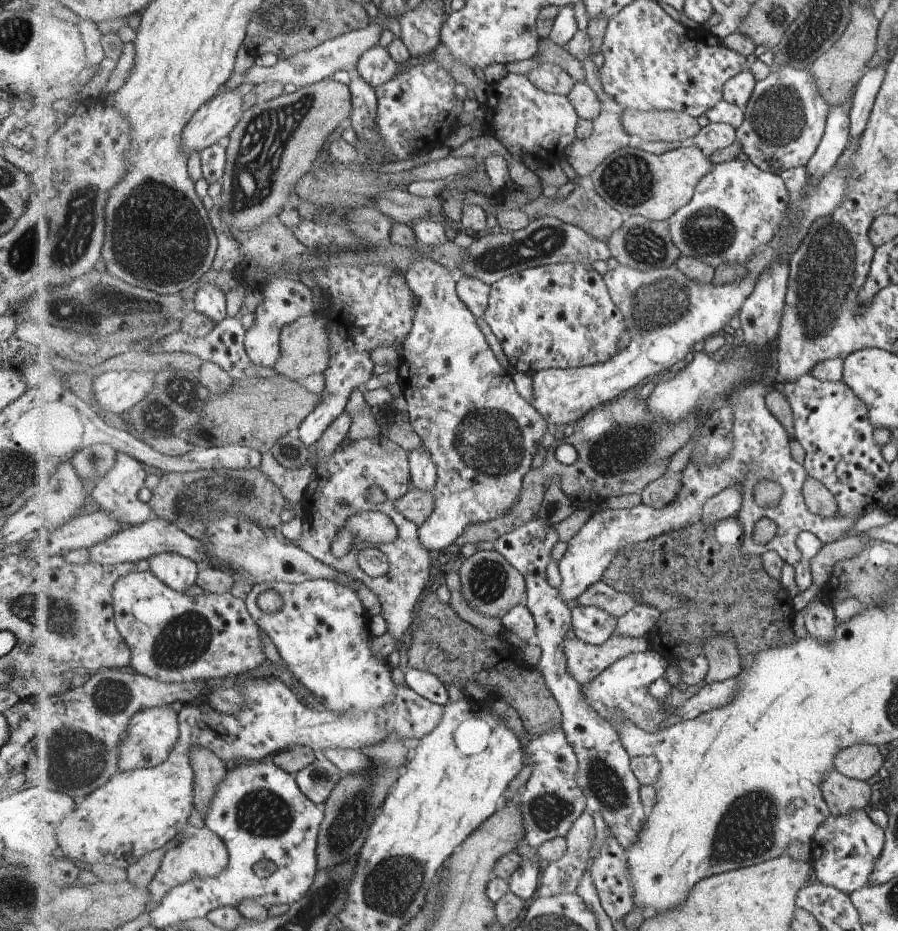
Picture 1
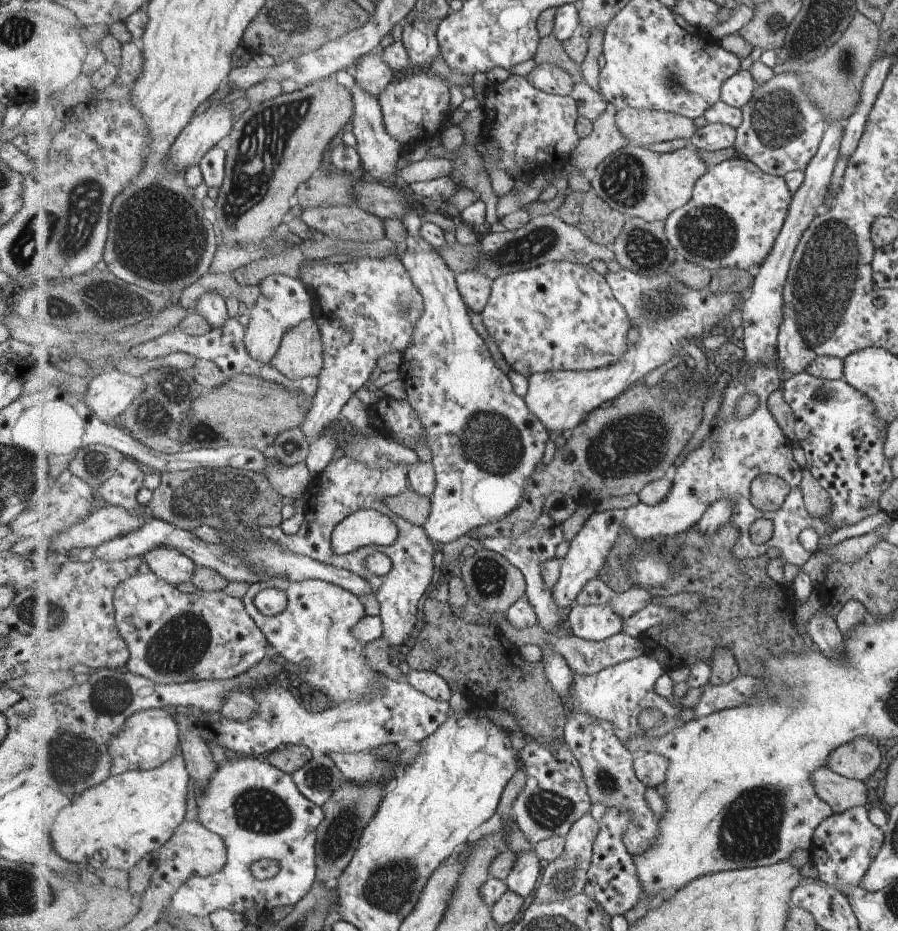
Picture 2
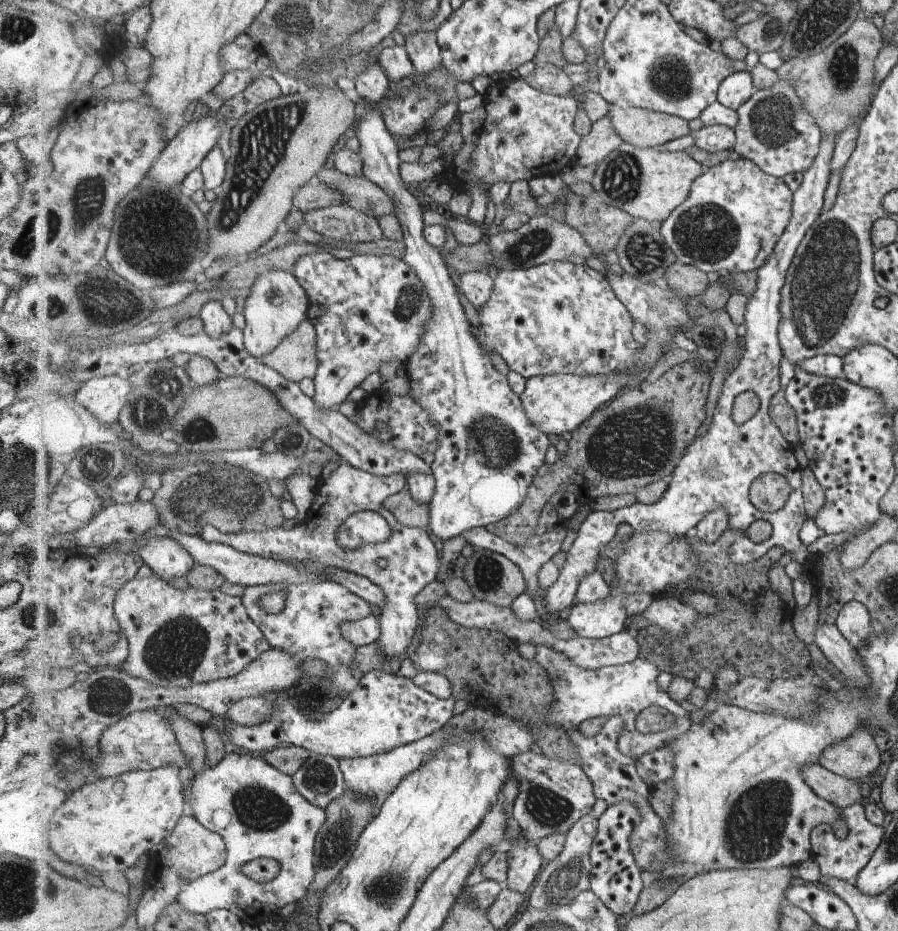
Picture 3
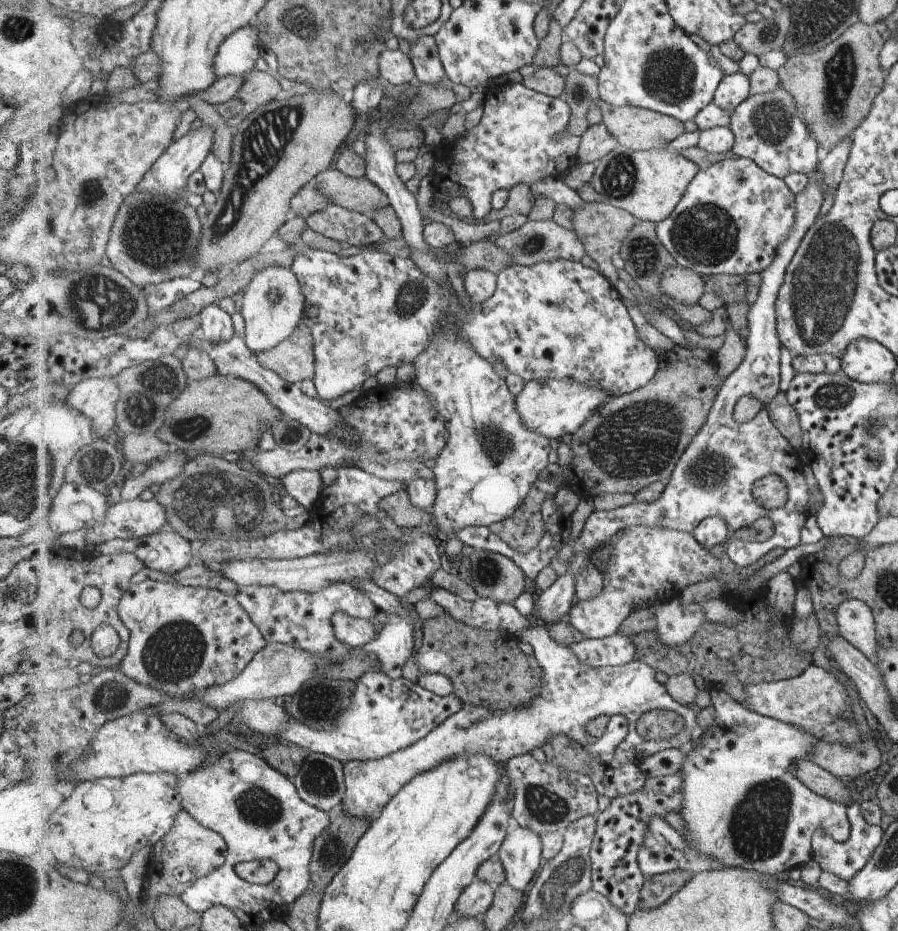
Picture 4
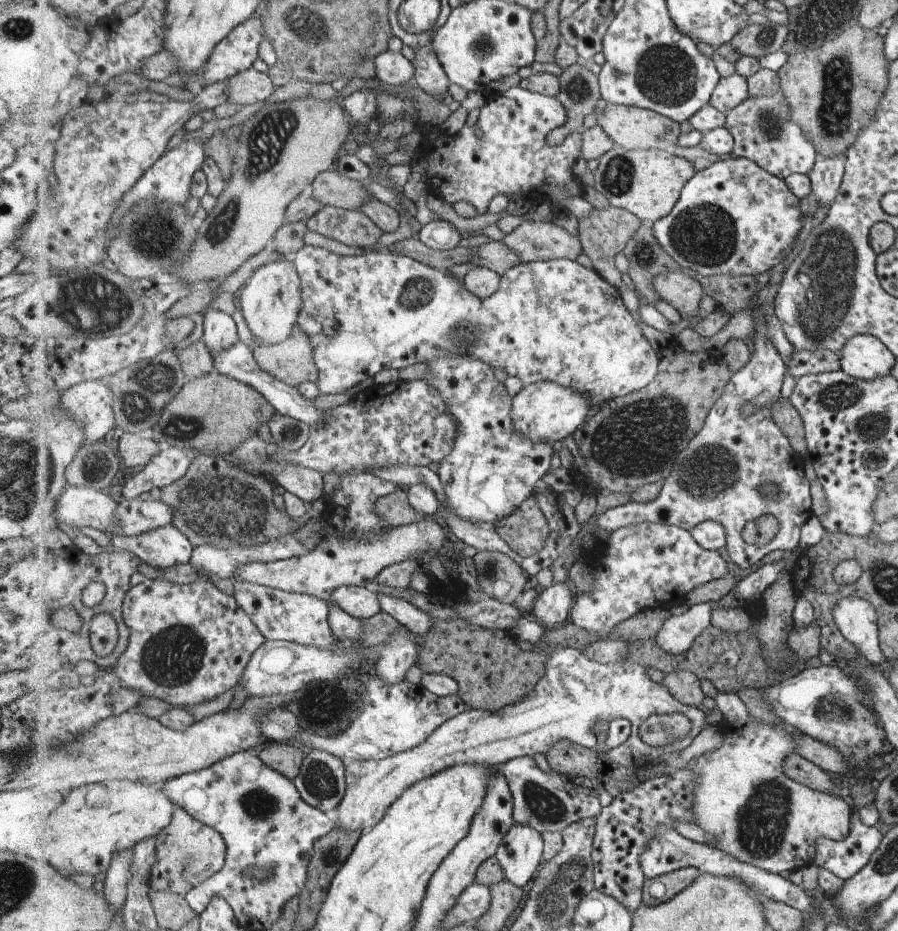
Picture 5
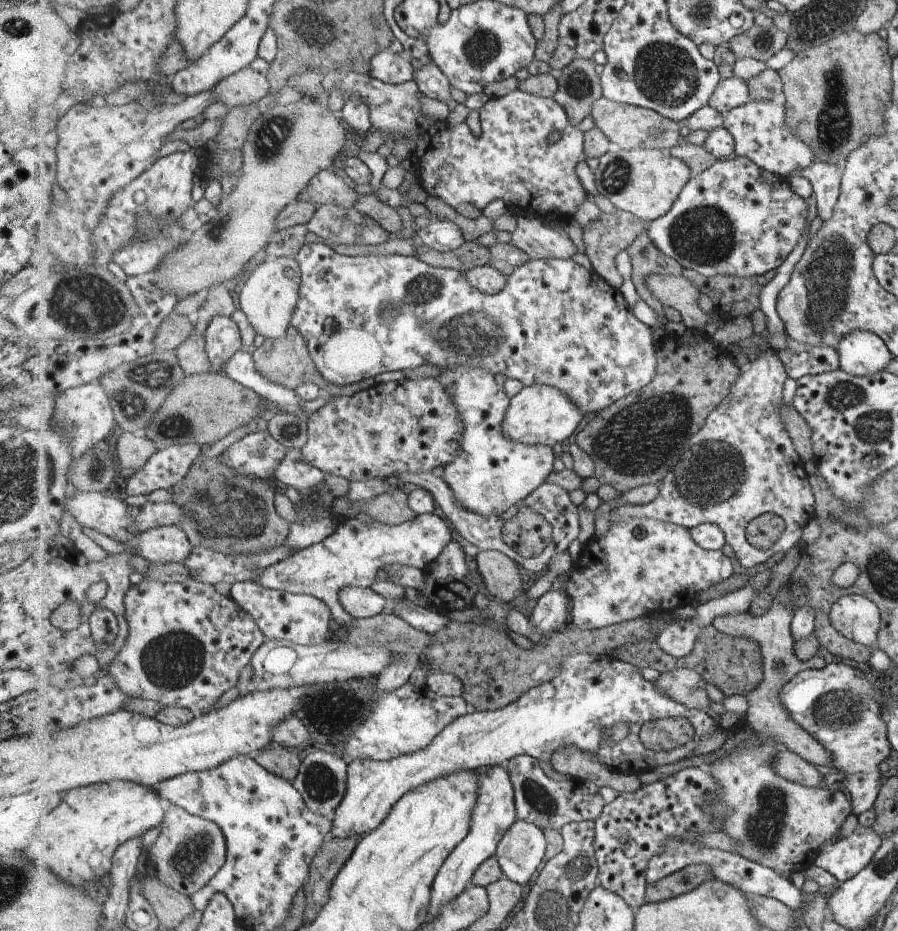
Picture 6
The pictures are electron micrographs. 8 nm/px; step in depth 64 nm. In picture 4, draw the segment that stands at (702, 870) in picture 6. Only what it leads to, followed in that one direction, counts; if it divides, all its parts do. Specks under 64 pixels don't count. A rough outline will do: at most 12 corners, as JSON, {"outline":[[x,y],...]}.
{"outline":[[677,868],[644,881],[639,909],[654,909],[694,874]]}

